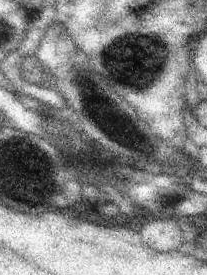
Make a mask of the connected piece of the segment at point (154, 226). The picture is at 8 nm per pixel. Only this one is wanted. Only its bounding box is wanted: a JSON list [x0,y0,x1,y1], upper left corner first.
[140,217,185,252]

